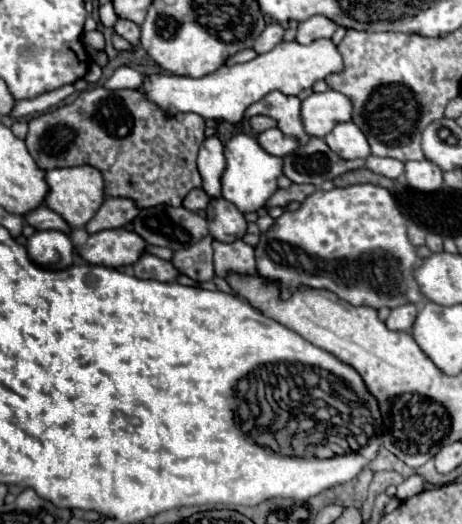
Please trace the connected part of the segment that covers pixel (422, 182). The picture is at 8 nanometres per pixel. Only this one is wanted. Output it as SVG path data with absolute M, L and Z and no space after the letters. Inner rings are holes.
M406 161L404 177L412 189L436 191L442 187L442 169L430 161Z

